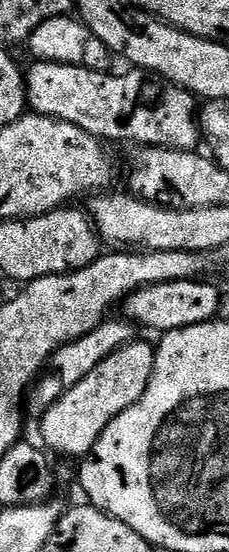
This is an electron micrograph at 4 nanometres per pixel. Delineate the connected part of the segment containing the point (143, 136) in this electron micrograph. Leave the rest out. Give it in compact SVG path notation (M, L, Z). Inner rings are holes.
M35 62L33 66L34 68L32 68L31 71L27 70L24 75L26 81L26 101L29 110L33 112L33 114L47 115L53 119L59 119L65 123L71 123L103 141L115 139L118 143L138 143L134 145L137 145L139 148L167 147L167 149L176 149L177 151L192 151L199 146L197 143L200 143L200 107L196 102L195 96L191 95L190 92L185 91L185 89L180 85L176 85L172 81L168 81L162 75L153 75L151 71L144 71L141 69L130 69L127 70L127 75L118 75L119 73L89 71L83 67L77 67L76 65L60 65L59 63Z

